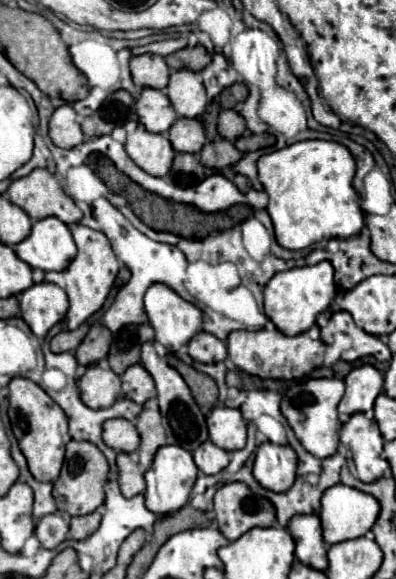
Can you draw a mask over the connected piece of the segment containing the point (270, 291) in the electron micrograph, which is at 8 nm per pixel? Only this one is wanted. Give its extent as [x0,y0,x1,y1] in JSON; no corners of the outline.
[264,261,336,335]

